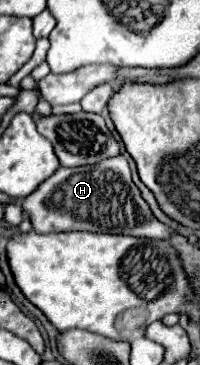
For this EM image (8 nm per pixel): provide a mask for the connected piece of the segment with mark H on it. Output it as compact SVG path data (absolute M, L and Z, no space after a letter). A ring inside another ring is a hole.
M122 154L106 158L92 166L58 168L36 192L22 200L22 210L34 226L34 232L62 232L62 230L88 230L106 234L126 234L138 238L170 238L176 234L172 228L154 218L140 190L130 178L128 162Z

